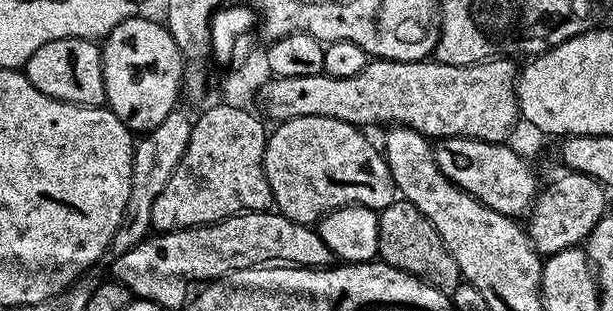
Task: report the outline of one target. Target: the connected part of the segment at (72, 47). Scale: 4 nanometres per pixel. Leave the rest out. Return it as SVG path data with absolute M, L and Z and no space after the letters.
M69 37L68 39L56 39L52 43L44 43L32 59L28 59L24 66L27 79L44 95L48 95L57 101L66 101L70 105L89 105L98 107L106 100L104 91L104 71L102 70L102 50L95 42L85 41L83 37Z

